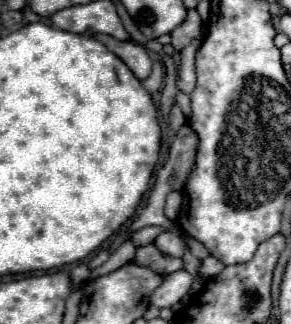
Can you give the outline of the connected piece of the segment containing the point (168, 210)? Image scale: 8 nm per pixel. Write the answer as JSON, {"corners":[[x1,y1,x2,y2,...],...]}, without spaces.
{"corners":[[171,192,167,196,167,204,165,204,165,214,169,220,175,220,177,214,179,214,179,208,181,208,181,198,183,194,181,192]]}

